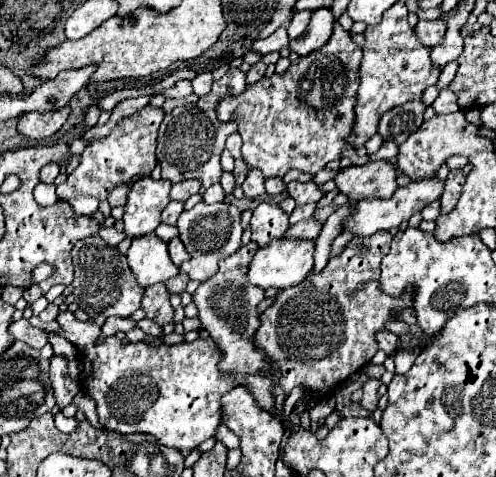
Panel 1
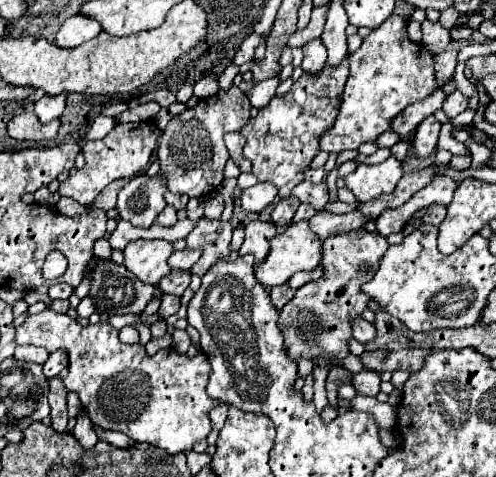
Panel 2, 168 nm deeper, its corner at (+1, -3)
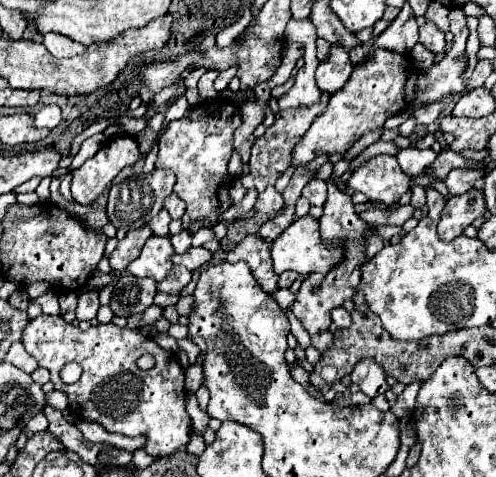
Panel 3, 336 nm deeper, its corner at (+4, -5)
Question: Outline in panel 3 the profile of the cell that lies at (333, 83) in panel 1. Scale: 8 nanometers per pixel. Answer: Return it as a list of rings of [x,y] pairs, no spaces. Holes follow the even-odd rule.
[[[321,93],[321,99],[315,105],[309,107],[297,107],[297,109],[287,109],[287,111],[279,111],[275,113],[275,123],[271,127],[267,127],[265,135],[255,139],[253,147],[251,147],[251,159],[249,159],[249,171],[253,175],[253,183],[257,191],[263,191],[269,185],[275,185],[275,181],[279,179],[281,173],[285,173],[291,167],[291,159],[293,159],[293,149],[295,145],[301,141],[301,137],[305,135],[305,131],[311,127],[313,119],[319,115],[319,111],[323,111],[329,103],[329,93]]]

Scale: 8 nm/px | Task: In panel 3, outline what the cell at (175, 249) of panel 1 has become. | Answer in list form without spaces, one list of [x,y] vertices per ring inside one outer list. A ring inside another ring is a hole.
[[[191,247],[187,253],[183,253],[183,255],[173,255],[171,257],[171,261],[173,261],[173,265],[181,265],[181,267],[187,267],[189,271],[193,271],[193,269],[197,269],[197,267],[201,267],[201,265],[205,265],[209,259],[211,259],[213,255],[205,249],[205,247]]]

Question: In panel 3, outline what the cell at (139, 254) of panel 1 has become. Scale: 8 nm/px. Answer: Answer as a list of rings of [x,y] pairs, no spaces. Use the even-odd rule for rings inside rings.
[[[151,235],[143,245],[141,255],[129,263],[127,271],[133,273],[135,277],[151,277],[155,281],[161,281],[171,271],[173,253],[175,251],[173,251],[169,237]]]

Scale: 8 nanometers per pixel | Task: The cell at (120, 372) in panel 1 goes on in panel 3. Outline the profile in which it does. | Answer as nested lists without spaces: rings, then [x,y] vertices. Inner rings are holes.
[[[39,315],[23,329],[21,343],[27,353],[37,359],[39,367],[51,371],[51,383],[57,391],[67,393],[69,407],[79,417],[95,421],[111,433],[145,437],[145,453],[157,459],[169,457],[187,447],[193,435],[193,421],[185,409],[185,373],[177,363],[177,355],[159,347],[153,339],[143,337],[139,331],[121,329],[113,323],[99,323],[83,333],[61,315]],[[145,353],[155,357],[155,367],[149,371],[137,367],[137,359]],[[71,361],[83,367],[83,375],[77,383],[65,385],[59,371]]]

